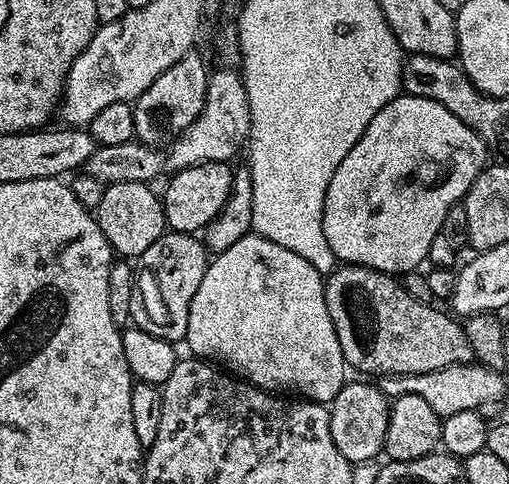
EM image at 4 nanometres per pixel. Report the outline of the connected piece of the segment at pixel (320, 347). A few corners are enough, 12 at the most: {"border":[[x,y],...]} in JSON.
{"border":[[251,235],[207,264],[185,348],[258,389],[336,399],[323,274]]}

